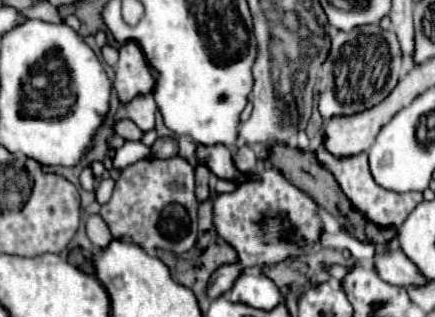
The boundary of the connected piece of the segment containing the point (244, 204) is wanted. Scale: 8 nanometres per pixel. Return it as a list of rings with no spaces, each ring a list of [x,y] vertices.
[[[273,165],[249,173],[247,181],[239,183],[235,191],[219,193],[213,205],[213,225],[217,235],[237,251],[237,261],[221,265],[211,275],[207,287],[211,299],[229,291],[235,277],[239,277],[247,267],[265,267],[285,259],[297,259],[307,251],[307,247],[315,247],[321,237],[317,205],[305,201],[305,193],[289,183]]]

